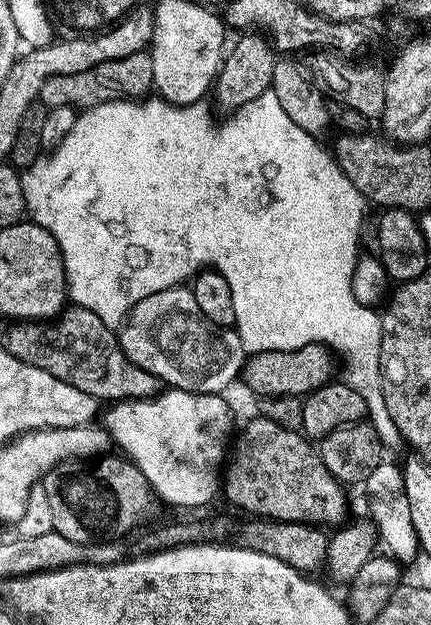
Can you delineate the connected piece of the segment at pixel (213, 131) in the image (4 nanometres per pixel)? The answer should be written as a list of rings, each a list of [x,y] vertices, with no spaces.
[[[271,91],[264,92],[252,102],[236,109],[230,117],[221,123],[220,129],[212,122],[204,103],[177,105],[159,95],[148,95],[143,99],[113,99],[102,101],[98,105],[85,108],[77,116],[70,131],[55,142],[56,150],[52,157],[40,155],[32,165],[20,173],[20,182],[24,192],[24,207],[27,216],[37,225],[48,229],[60,248],[64,260],[64,280],[66,293],[72,305],[94,311],[102,323],[116,327],[127,317],[133,305],[137,305],[146,295],[154,295],[163,289],[180,287],[184,281],[195,278],[204,271],[215,271],[226,279],[230,287],[230,299],[234,299],[236,324],[234,332],[240,336],[240,345],[245,354],[262,351],[290,351],[307,345],[327,346],[333,354],[344,356],[343,384],[354,387],[364,397],[368,413],[374,418],[377,430],[392,429],[390,411],[386,411],[386,399],[382,391],[380,378],[380,318],[381,314],[373,306],[358,303],[352,290],[352,276],[356,270],[358,252],[352,232],[356,224],[364,217],[366,202],[356,188],[346,179],[343,168],[320,146],[321,142],[312,137],[306,130],[294,123],[282,106],[277,96]]]

